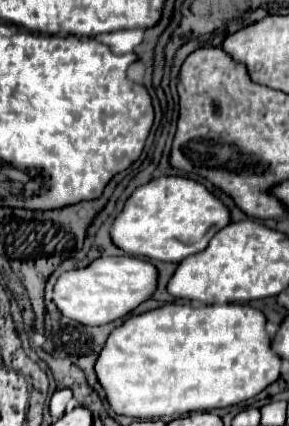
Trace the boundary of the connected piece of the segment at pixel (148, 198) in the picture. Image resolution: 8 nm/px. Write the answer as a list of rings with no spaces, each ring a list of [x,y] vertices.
[[[161,176],[135,188],[135,192],[127,198],[123,210],[117,214],[115,222],[111,224],[109,236],[111,236],[111,242],[129,256],[179,264],[183,258],[203,250],[211,240],[211,234],[215,234],[227,224],[229,224],[227,208],[203,184],[183,176]]]

